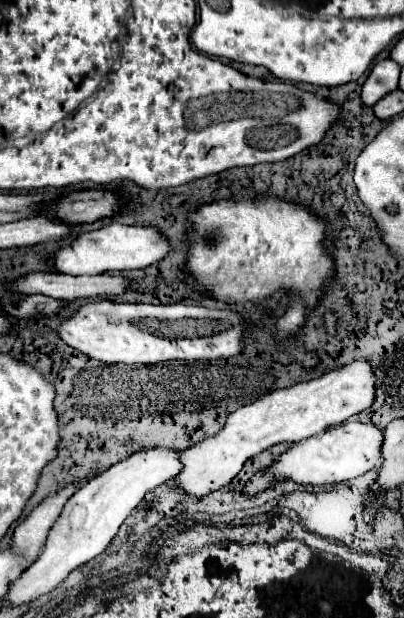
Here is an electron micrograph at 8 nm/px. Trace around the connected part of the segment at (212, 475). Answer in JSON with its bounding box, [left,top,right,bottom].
[175,359,377,497]

